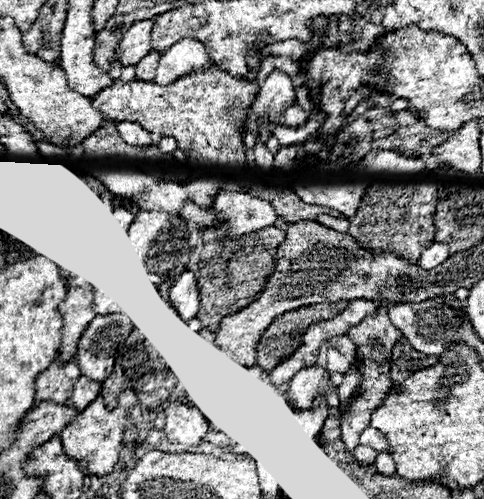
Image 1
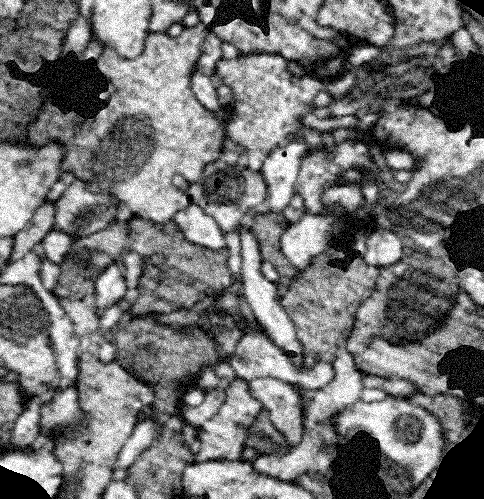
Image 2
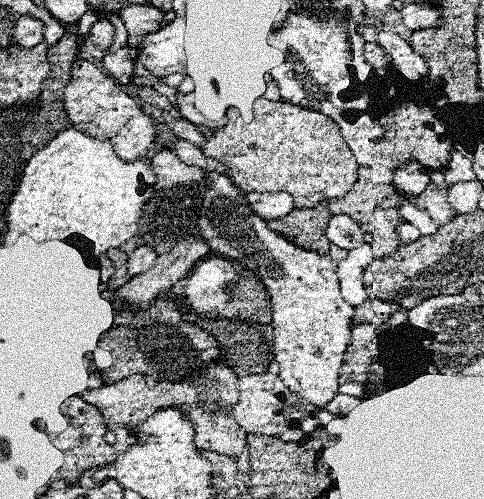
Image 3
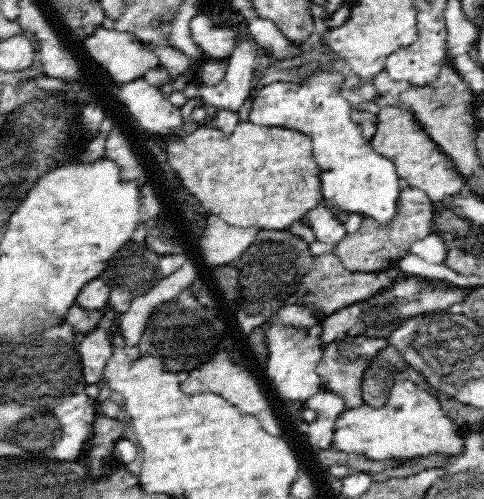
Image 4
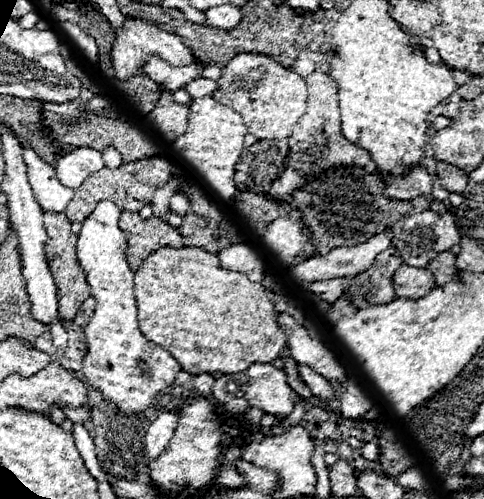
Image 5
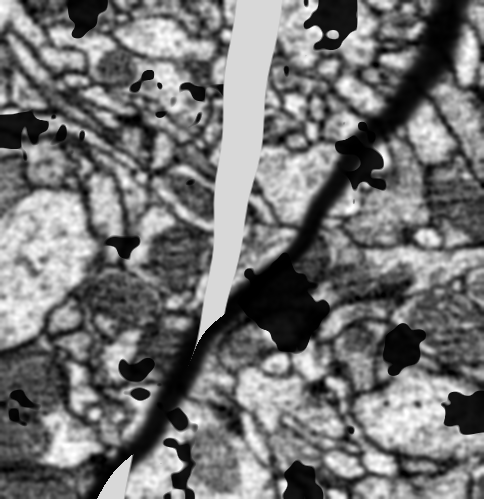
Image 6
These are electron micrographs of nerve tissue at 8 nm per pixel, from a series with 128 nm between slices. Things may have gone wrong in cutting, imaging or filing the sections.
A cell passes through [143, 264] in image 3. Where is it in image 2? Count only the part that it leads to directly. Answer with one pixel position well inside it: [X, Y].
[111, 287]

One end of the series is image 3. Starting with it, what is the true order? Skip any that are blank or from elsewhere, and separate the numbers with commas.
3, 5, 4, 6, 1, 2

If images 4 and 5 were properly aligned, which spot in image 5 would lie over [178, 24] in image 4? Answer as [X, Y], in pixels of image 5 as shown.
[205, 479]

